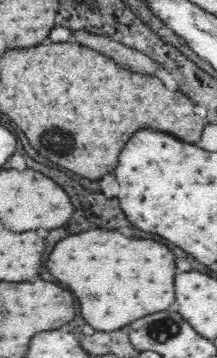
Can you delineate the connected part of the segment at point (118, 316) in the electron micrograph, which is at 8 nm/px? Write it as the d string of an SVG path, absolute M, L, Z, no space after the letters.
M89 231L89 233L69 235L55 245L51 255L47 257L47 267L51 275L67 283L67 287L79 299L83 319L97 331L121 329L143 315L169 309L171 303L175 301L173 253L163 243L151 239L129 239L115 231Z

